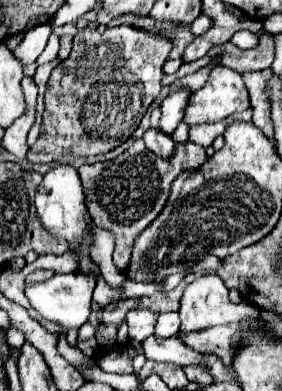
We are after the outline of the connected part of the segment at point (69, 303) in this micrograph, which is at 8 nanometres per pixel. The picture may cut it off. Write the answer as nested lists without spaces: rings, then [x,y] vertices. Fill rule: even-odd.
[[[81,272],[73,274],[55,274],[49,280],[35,282],[35,284],[25,284],[25,296],[31,302],[31,306],[51,322],[61,324],[65,330],[69,328],[79,328],[83,322],[89,320],[91,314],[91,294],[95,288],[95,280],[91,276],[85,276]]]

